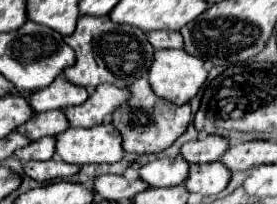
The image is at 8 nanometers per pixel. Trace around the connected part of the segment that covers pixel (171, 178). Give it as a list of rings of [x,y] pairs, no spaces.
[[[183,157],[155,159],[139,169],[139,177],[151,187],[175,187],[183,185],[189,175],[189,163]]]

